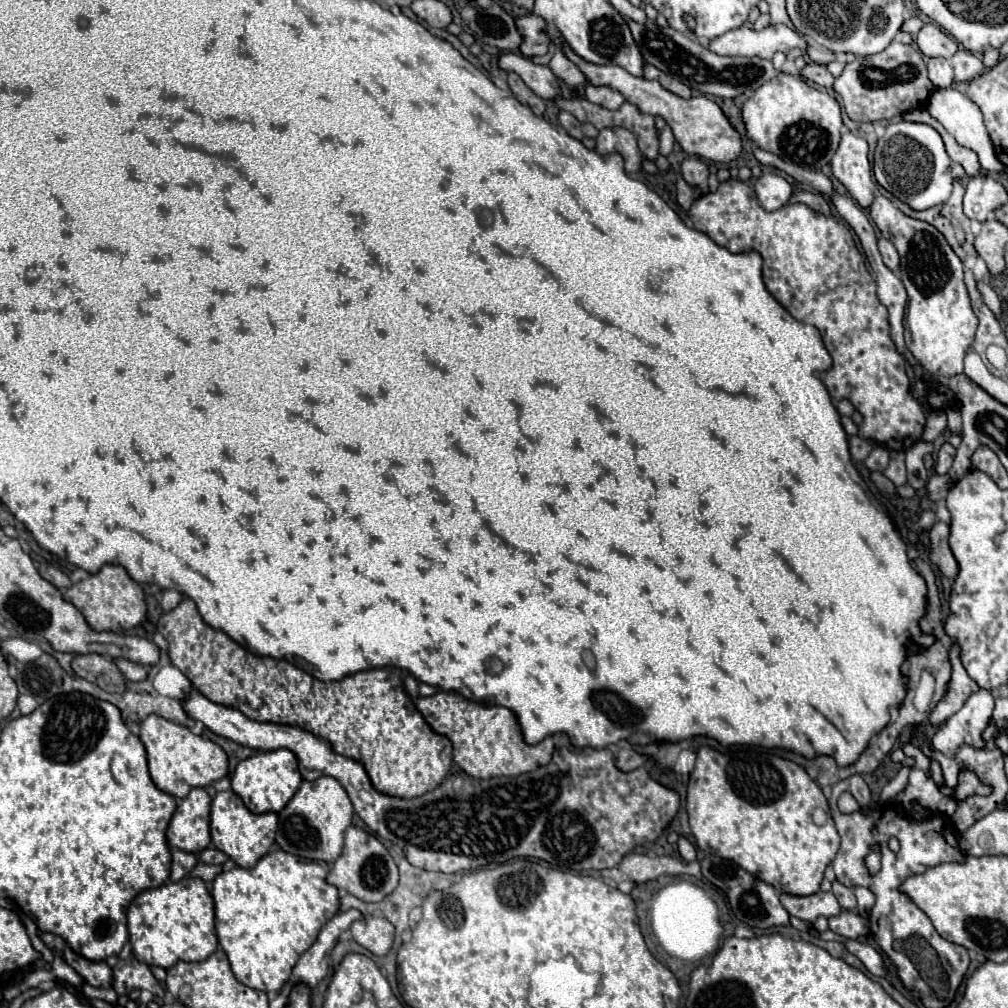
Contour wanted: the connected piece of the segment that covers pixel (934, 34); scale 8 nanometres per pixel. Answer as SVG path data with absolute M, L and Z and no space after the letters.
M927 23L919 35L917 35L917 45L925 57L953 57L957 51L957 43L937 25Z

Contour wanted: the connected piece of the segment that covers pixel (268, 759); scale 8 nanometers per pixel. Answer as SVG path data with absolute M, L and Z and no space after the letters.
M279 749L279 751L261 751L253 757L243 759L235 773L231 775L231 789L243 799L245 807L251 813L277 813L281 811L291 797L295 795L295 791L299 789L303 777L297 769L297 759L289 749Z

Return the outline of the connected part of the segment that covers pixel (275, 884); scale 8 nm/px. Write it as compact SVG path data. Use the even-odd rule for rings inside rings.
M275 849L261 857L251 869L235 867L215 877L211 887L215 901L215 933L237 981L257 991L281 991L281 987L291 979L291 969L297 959L315 943L327 921L339 913L337 889L325 881L325 875L325 865L301 861L295 855Z

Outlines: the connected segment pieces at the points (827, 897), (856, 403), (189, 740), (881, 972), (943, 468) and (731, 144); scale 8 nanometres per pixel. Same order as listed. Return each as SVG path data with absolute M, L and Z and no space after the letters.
M815 893L809 897L793 897L793 895L781 895L783 907L789 911L789 915L813 923L817 917L835 917L841 911L839 901L833 893Z
M739 179L723 181L723 183L719 183L719 189L717 189L715 193L705 193L705 195L701 195L699 199L695 199L693 205L691 205L691 209L687 211L687 215L691 217L693 227L695 227L697 231L707 233L715 243L727 247L731 253L753 251L753 249L761 253L761 257L763 257L763 283L765 283L767 291L769 291L795 319L799 319L799 321L803 321L803 323L807 323L807 325L815 325L815 327L819 329L819 333L821 333L821 337L823 337L823 343L825 343L825 347L827 347L827 351L829 351L829 355L831 355L831 359L833 359L833 367L823 375L823 383L825 383L825 387L829 389L829 393L831 393L833 399L849 399L849 401L853 403L853 407L863 415L863 423L859 425L859 437L863 437L863 439L873 439L873 441L881 443L881 447L885 447L885 449L895 449L895 451L907 451L907 449L911 449L911 447L921 439L921 433L923 433L927 415L925 415L925 409L923 409L921 401L919 401L917 397L913 397L913 393L911 393L911 377L907 375L907 363L905 363L905 359L897 353L895 343L891 341L891 335L889 335L887 309L885 309L885 307L879 303L879 299L877 299L877 285L875 285L875 279L873 279L871 273L867 271L865 257L863 257L863 253L857 249L855 239L853 239L853 233L849 231L849 227L847 227L845 223L837 221L835 217L825 217L825 215L821 215L821 213L817 213L817 211L813 211L811 207L801 205L801 203L797 203L797 205L787 203L785 207L781 207L781 209L777 209L777 211L773 211L773 213L767 213L767 211L757 203L757 197L755 197L753 189L751 189L747 183L739 181Z
M149 715L141 723L139 739L145 745L149 773L155 787L175 799L183 799L193 787L207 787L227 775L227 755L217 743L193 735L187 727L167 721L159 715Z
M845 941L845 947L849 953L853 953L871 975L875 977L885 977L885 969L883 969L883 959L879 955L879 951L869 945L869 943L859 943L859 941Z
M943 443L941 449L939 449L939 455L937 455L935 473L939 473L939 475L949 473L949 469L951 469L951 465L953 465L953 457L955 457L955 449L953 449L949 443Z
M565 45L565 53L587 75L587 79L593 85L609 85L609 87L617 89L629 103L637 105L639 111L649 113L649 115L661 115L667 121L667 125L673 129L673 135L675 135L675 139L679 141L679 145L683 147L685 153L699 155L699 157L715 161L715 163L729 163L729 161L735 161L741 155L741 135L735 131L735 127L729 123L729 119L725 117L725 113L721 111L721 107L715 101L711 101L703 95L683 99L683 97L667 91L665 87L661 87L659 81L633 77L631 73L627 73L619 65L587 63L579 55L575 55L567 45Z

